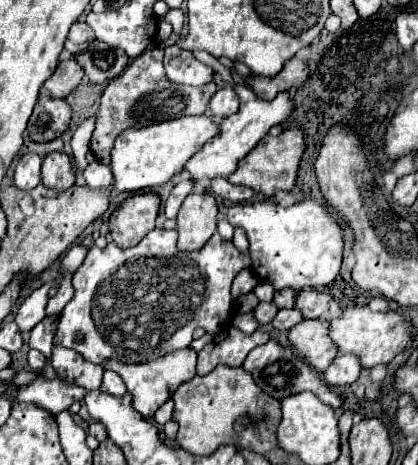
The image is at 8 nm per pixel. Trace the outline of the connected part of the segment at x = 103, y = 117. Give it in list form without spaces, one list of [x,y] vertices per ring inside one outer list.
[[[163,48],[145,50],[135,58],[117,78],[113,78],[101,98],[101,108],[97,112],[97,126],[91,138],[91,152],[109,166],[111,150],[115,138],[127,128],[143,128],[151,124],[159,124],[165,120],[173,120],[179,116],[205,114],[209,100],[215,92],[201,92],[199,88],[185,88],[183,92],[171,90],[169,80],[163,70]]]

